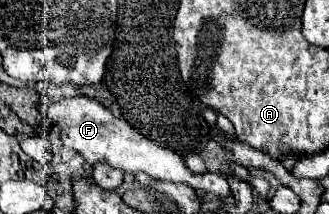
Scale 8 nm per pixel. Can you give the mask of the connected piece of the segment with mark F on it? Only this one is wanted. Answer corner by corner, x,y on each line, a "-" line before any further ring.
76,97
76,99
64,99
60,103
52,103
50,99
44,99
42,113
54,125
60,127
62,143
66,147
82,153
90,165
94,165
98,161
106,161
108,165
118,167
126,173
144,171
146,175
150,175
154,179
168,179
168,181
186,183
186,185
194,187
196,191
206,191
206,193
216,195
216,197
228,197
228,193
230,193
228,183
218,173
202,173
202,175
192,173
178,153
170,151
168,147
154,143
152,139
146,139
130,123
114,117
110,113
110,109
100,105
96,99

